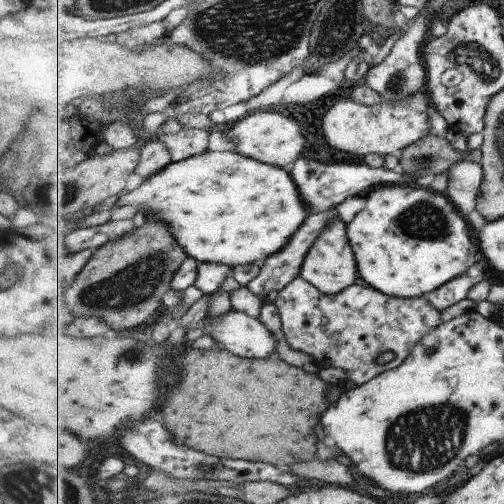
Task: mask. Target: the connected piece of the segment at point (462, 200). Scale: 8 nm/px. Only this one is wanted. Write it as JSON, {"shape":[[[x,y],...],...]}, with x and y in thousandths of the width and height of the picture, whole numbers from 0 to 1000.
{"shape":[[[911,317],[895,329],[883,387],[919,419],[921,427],[931,429],[938,417],[944,417],[958,351],[956,325],[946,325],[938,317]]]}

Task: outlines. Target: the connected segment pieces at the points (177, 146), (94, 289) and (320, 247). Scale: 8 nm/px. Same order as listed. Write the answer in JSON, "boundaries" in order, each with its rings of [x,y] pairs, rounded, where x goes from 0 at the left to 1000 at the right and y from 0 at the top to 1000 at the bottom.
{"boundaries":[[[[361,254],[349,266],[319,266],[313,276],[327,282],[341,321],[359,321],[411,300],[415,264],[413,256]]],[[[272,429],[268,460],[212,480],[190,496],[185,512],[129,579],[129,601],[149,629],[200,631],[222,653],[222,665],[260,659],[280,643],[296,643],[323,587],[339,573],[345,548],[375,504],[339,464],[335,444],[308,429]]],[[[673,435],[629,470],[599,524],[597,548],[627,567],[639,581],[663,585],[692,573],[708,560],[710,520],[688,460],[688,442]]]]}

